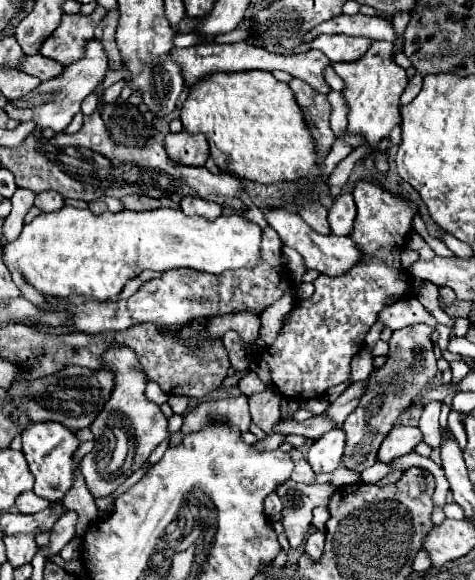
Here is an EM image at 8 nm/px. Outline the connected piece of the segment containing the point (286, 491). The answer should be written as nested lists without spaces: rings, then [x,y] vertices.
[[[283,483],[277,489],[277,495],[283,503],[281,521],[291,549],[297,549],[311,531],[313,509],[327,505],[333,495],[335,485],[303,485],[303,483]]]

